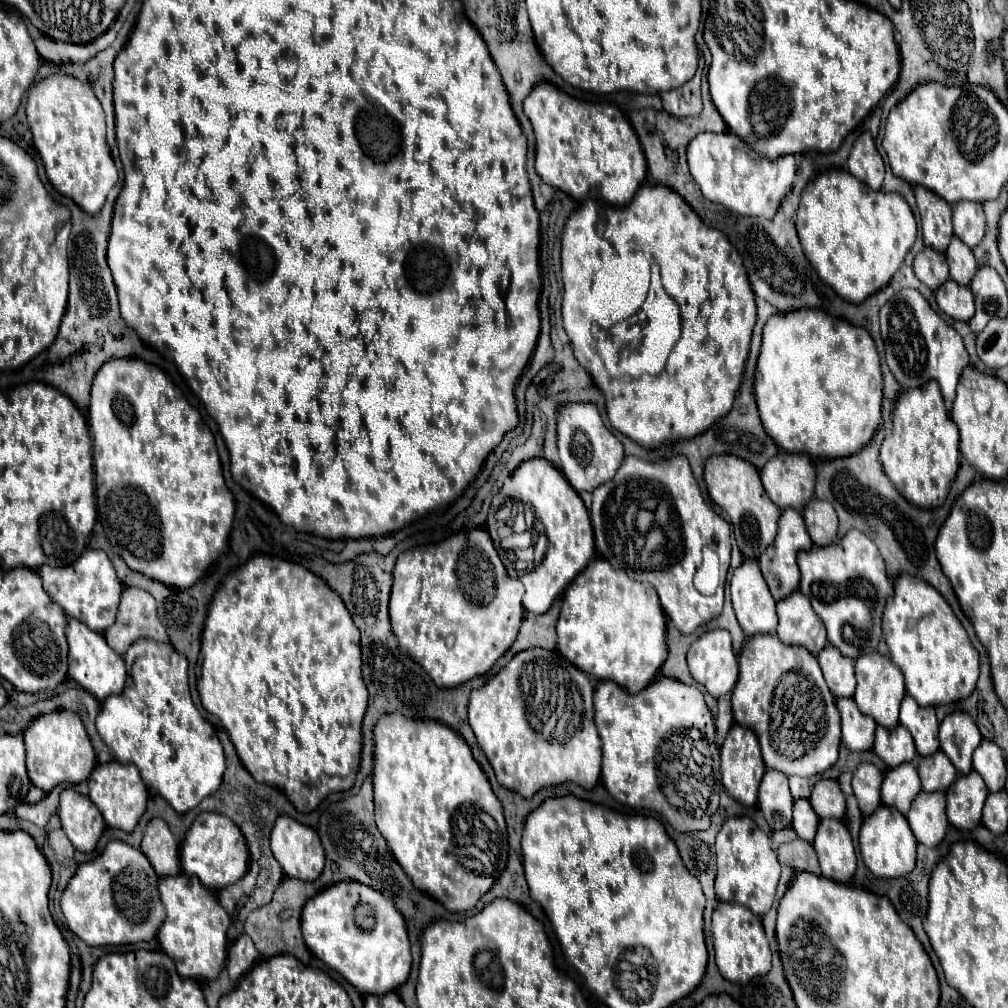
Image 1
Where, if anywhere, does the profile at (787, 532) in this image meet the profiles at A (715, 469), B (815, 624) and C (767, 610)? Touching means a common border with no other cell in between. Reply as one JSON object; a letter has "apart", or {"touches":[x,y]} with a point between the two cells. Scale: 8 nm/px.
{"A":{"touches":[775,535]},"B":{"touches":[788,595]},"C":{"touches":[765,581]}}

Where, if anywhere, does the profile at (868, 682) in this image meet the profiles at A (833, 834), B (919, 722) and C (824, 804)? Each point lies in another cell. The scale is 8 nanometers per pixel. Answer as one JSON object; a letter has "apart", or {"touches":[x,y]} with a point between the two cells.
{"A":"apart","B":{"touches":[899,708]},"C":"apart"}

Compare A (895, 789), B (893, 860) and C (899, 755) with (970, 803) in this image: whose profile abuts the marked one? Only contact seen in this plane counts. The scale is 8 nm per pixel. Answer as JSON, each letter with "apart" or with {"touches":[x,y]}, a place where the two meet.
{"A":"apart","B":"apart","C":"apart"}

